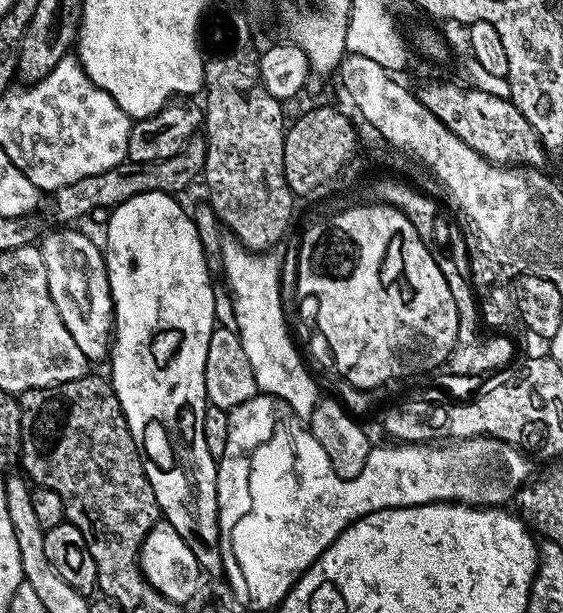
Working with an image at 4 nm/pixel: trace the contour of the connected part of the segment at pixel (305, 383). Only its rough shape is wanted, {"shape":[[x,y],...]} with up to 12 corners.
{"shape":[[225,234],[221,272],[259,392],[321,397],[287,329],[279,260]]}

